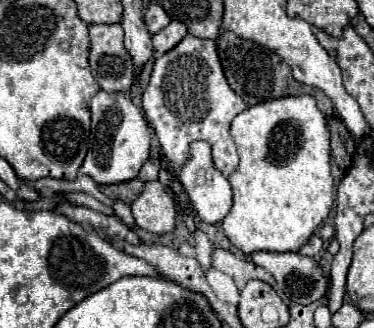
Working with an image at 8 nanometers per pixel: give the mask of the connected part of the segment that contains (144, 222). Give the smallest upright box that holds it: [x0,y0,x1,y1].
[132,182,176,234]

